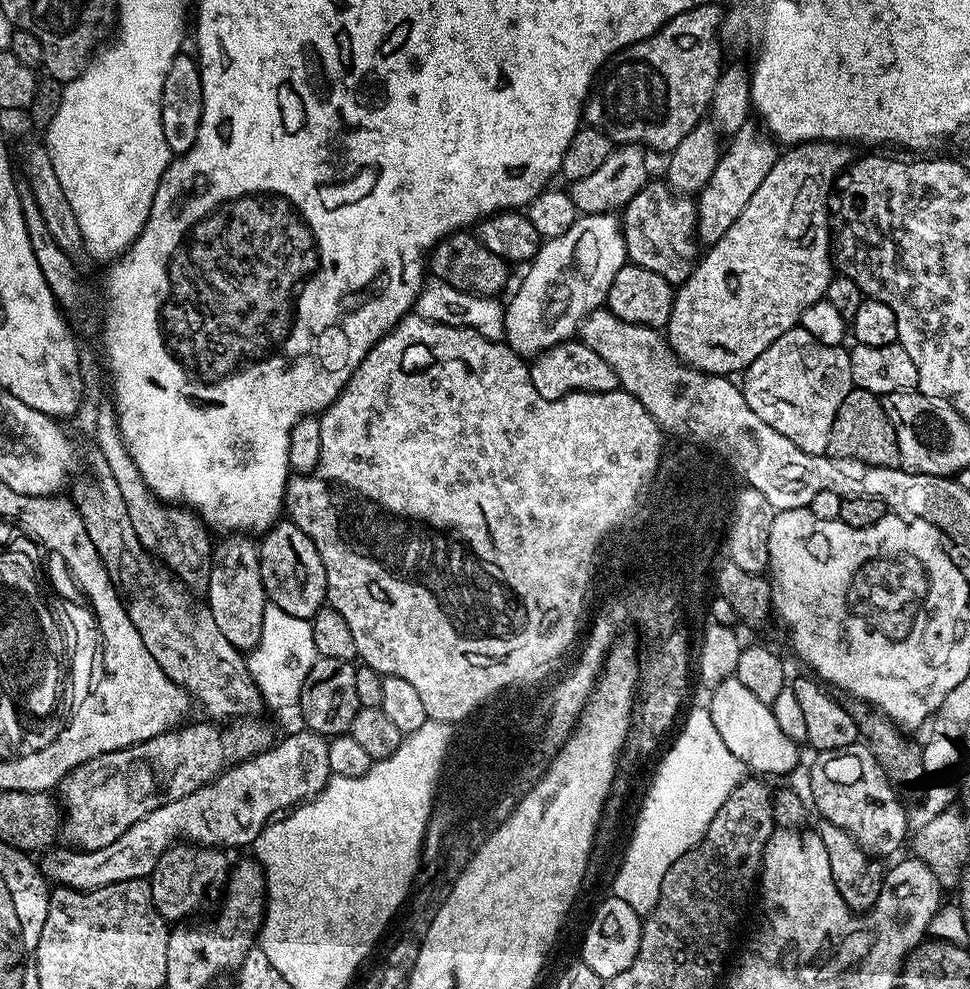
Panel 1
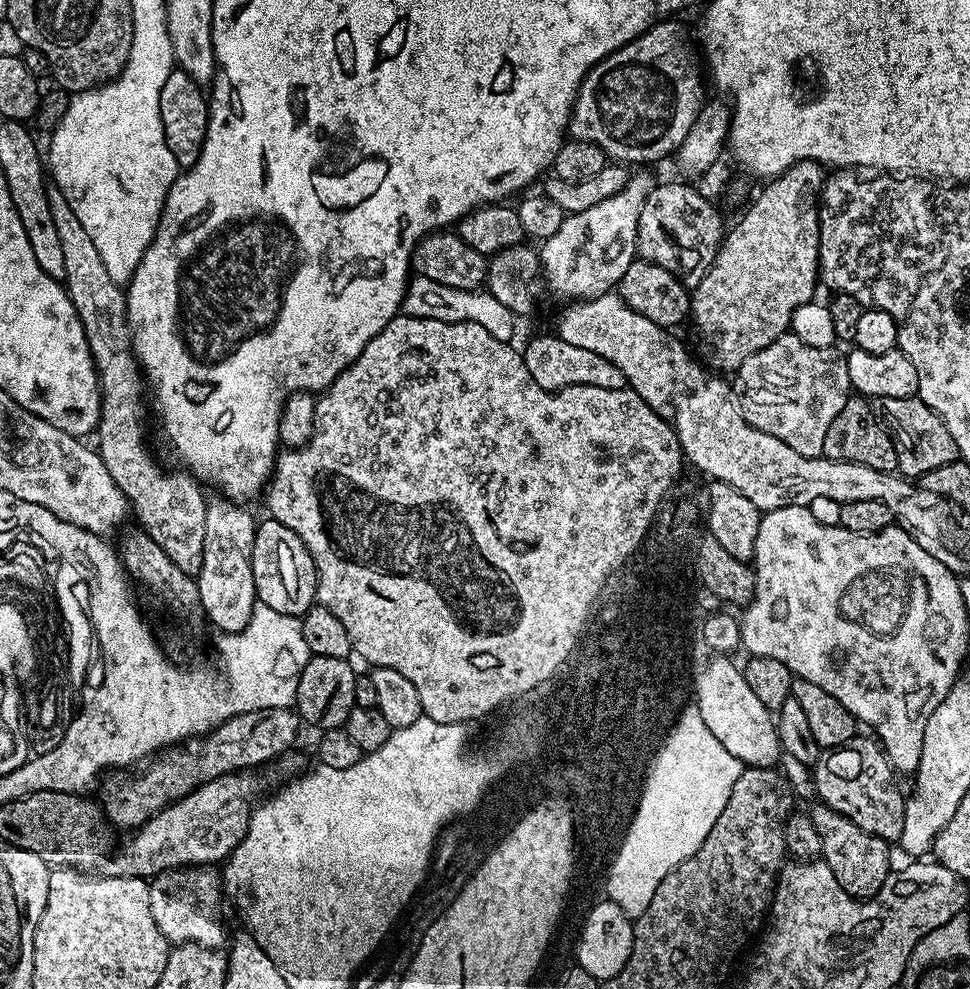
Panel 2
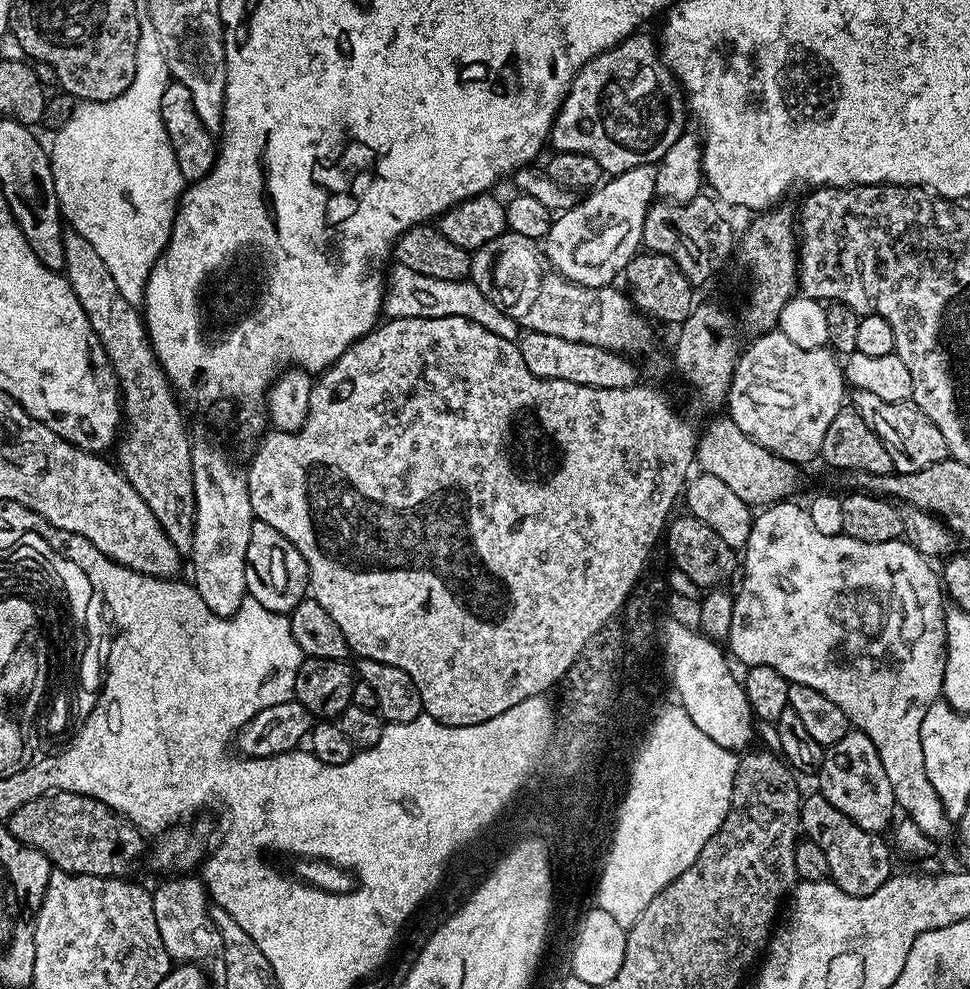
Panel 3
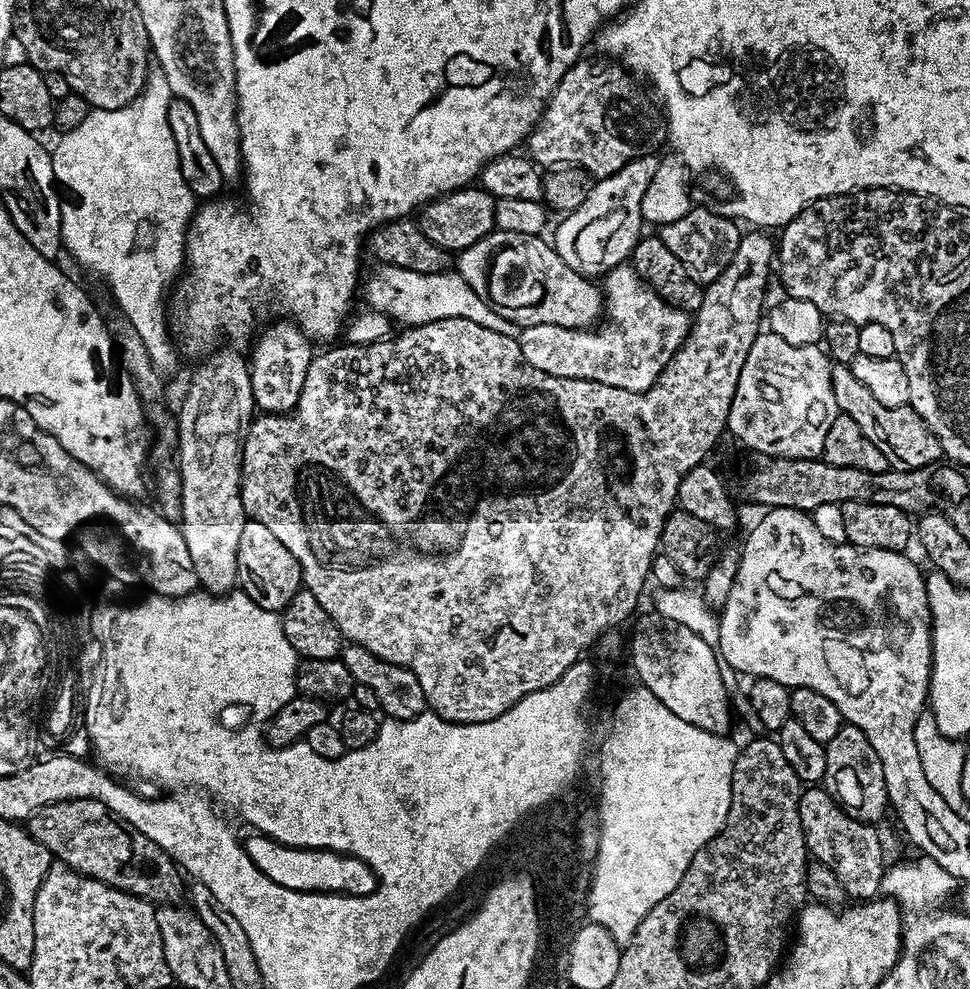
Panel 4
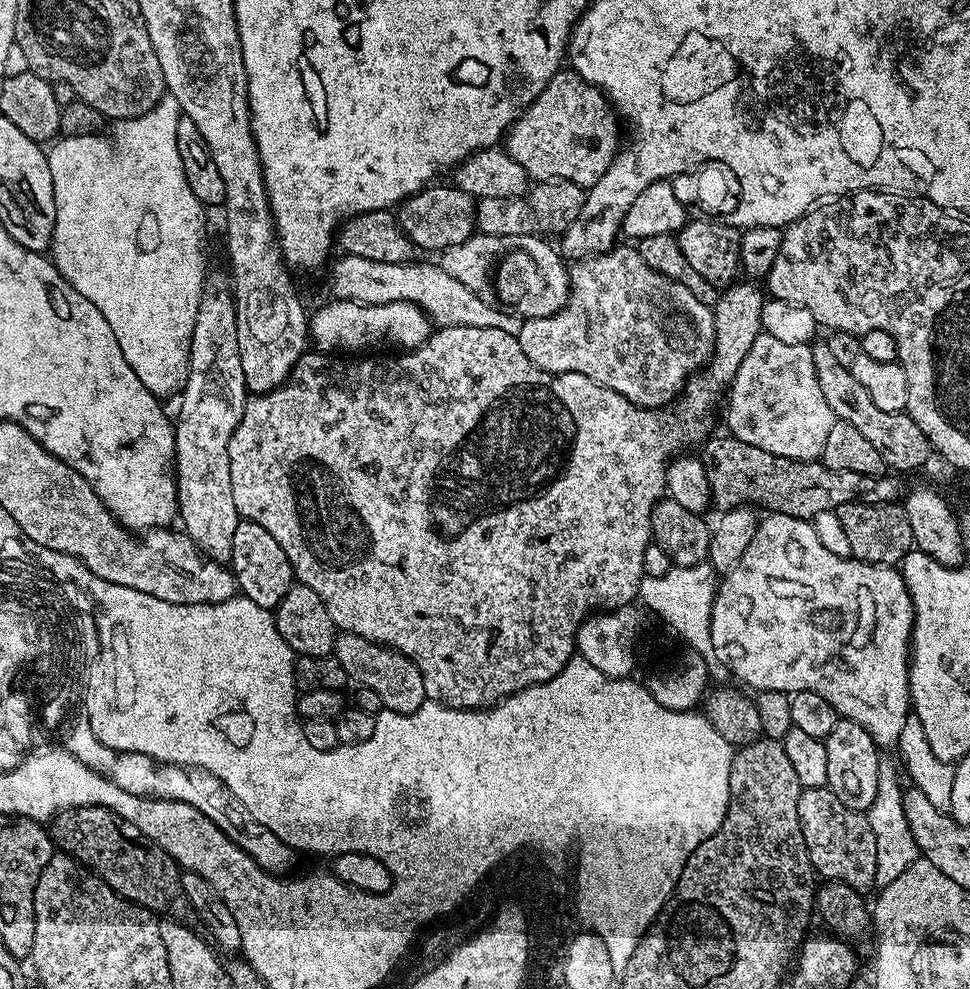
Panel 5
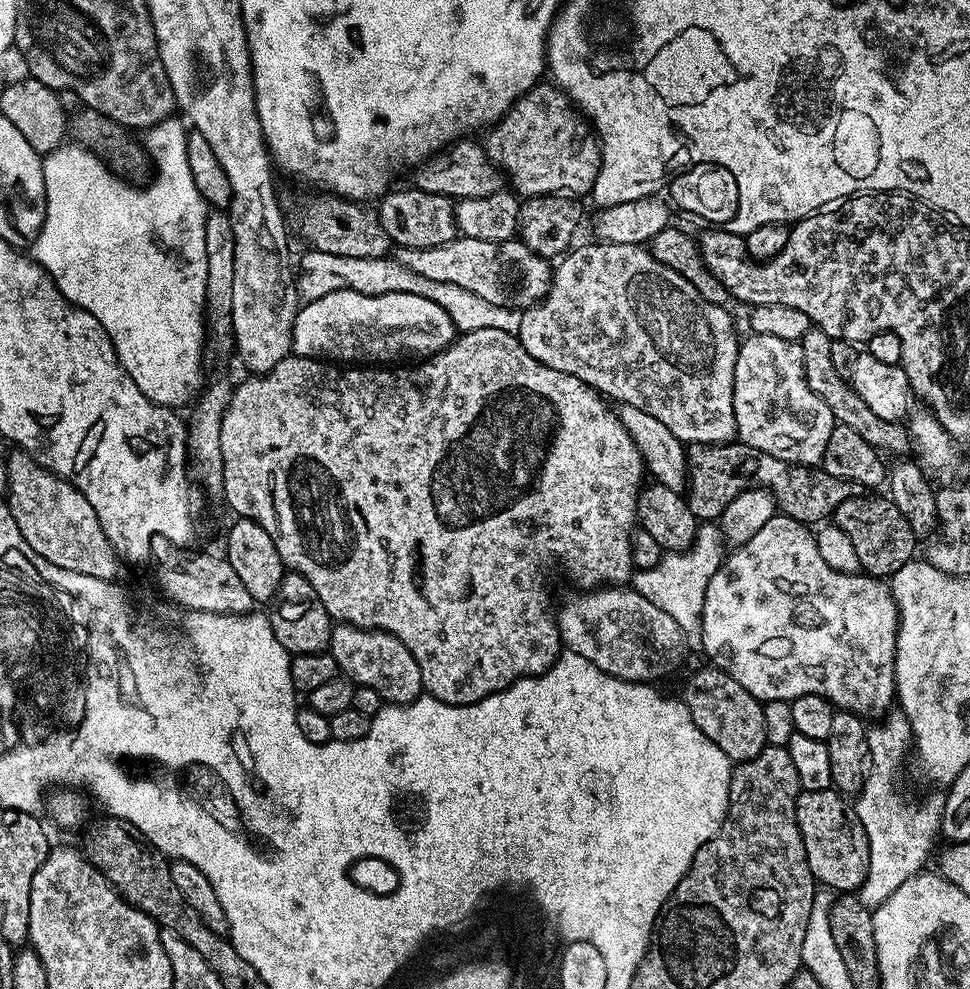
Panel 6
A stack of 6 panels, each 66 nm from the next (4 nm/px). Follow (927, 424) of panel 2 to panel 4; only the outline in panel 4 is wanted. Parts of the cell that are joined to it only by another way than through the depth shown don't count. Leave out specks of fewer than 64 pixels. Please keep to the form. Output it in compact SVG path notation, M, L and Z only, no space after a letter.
M833 363L832 385L834 386L834 402L839 415L854 418L858 422L858 430L882 450L889 469L897 472L906 470L918 470L935 465L941 459L940 443L938 438L926 426L926 422L908 404L887 408L882 402L874 399L874 394L854 378L851 367L847 364Z

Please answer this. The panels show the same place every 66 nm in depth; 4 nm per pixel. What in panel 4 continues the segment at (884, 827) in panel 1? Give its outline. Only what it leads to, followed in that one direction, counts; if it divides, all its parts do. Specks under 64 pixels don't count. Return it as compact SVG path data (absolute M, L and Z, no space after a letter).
M845 723L826 745L826 774L822 784L842 811L864 824L875 825L876 820L883 818L884 811L886 813L889 811L882 762L878 762L878 754L874 746L870 746L866 734L862 734L862 730L858 730L850 723Z

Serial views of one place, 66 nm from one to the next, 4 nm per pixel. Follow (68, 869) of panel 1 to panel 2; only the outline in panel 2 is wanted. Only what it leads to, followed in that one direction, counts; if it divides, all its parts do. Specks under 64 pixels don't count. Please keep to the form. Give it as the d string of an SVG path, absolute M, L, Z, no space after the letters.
M251 771L228 772L225 776L214 778L205 784L199 784L190 794L181 800L174 800L139 828L124 845L117 847L103 861L102 872L106 876L143 876L151 878L159 872L171 872L173 868L189 866L216 866L231 856L234 849L244 840L248 823L257 803L256 795L260 792L260 780Z

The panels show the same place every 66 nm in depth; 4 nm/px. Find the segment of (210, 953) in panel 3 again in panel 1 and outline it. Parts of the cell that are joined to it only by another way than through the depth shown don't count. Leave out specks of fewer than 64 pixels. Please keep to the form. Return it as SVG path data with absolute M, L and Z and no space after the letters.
M187 842L177 843L165 850L150 877L152 901L158 914L168 922L187 921L184 919L194 915L211 892L219 893L225 887L230 871L228 856L229 853L219 847L193 846Z

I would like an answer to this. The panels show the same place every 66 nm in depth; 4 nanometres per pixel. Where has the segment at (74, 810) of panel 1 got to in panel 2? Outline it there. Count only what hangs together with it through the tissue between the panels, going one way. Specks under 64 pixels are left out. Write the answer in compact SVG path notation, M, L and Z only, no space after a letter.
M260 708L256 712L231 716L226 723L219 724L187 746L169 747L156 758L161 760L153 759L153 764L141 776L133 780L128 776L110 777L104 784L102 811L113 829L135 830L167 808L171 801L190 794L199 784L225 776L228 772L256 770L259 764L276 759L299 738L300 728L302 721L292 708Z

